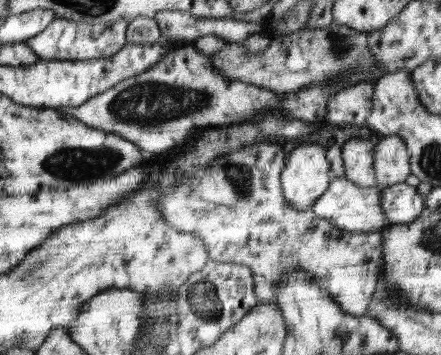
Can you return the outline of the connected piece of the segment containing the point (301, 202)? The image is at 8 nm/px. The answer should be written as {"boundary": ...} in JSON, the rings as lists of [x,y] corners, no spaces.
{"boundary":[[[315,143],[302,145],[294,148],[288,156],[281,172],[281,186],[283,197],[291,208],[310,211],[315,200],[318,200],[326,192],[331,179],[330,163],[326,159],[326,149]]]}

